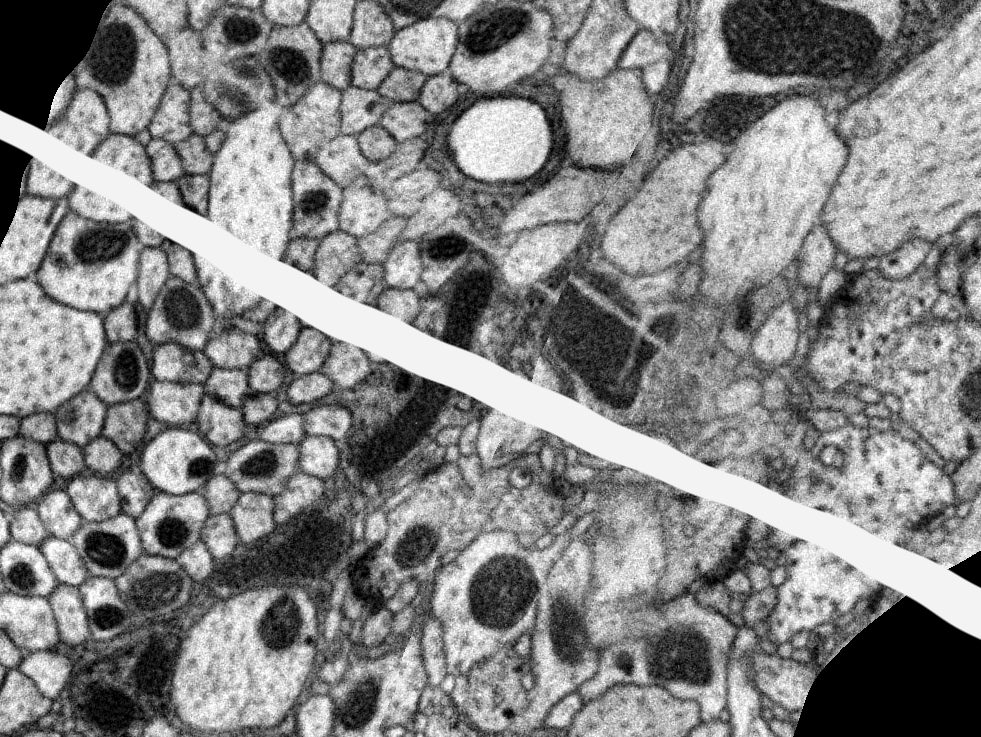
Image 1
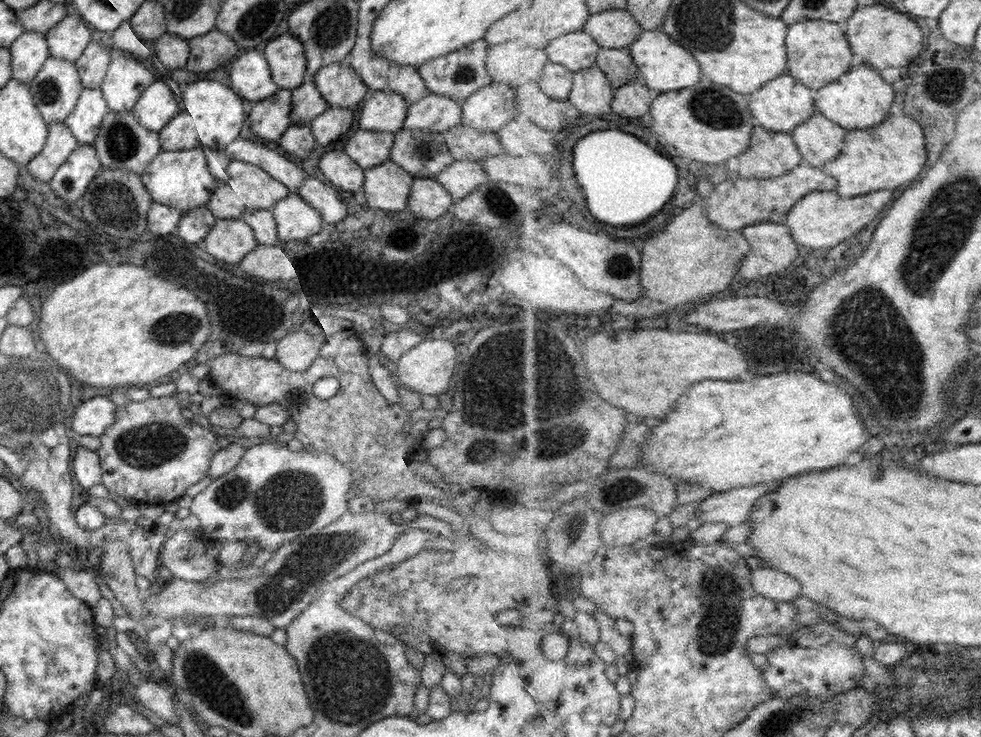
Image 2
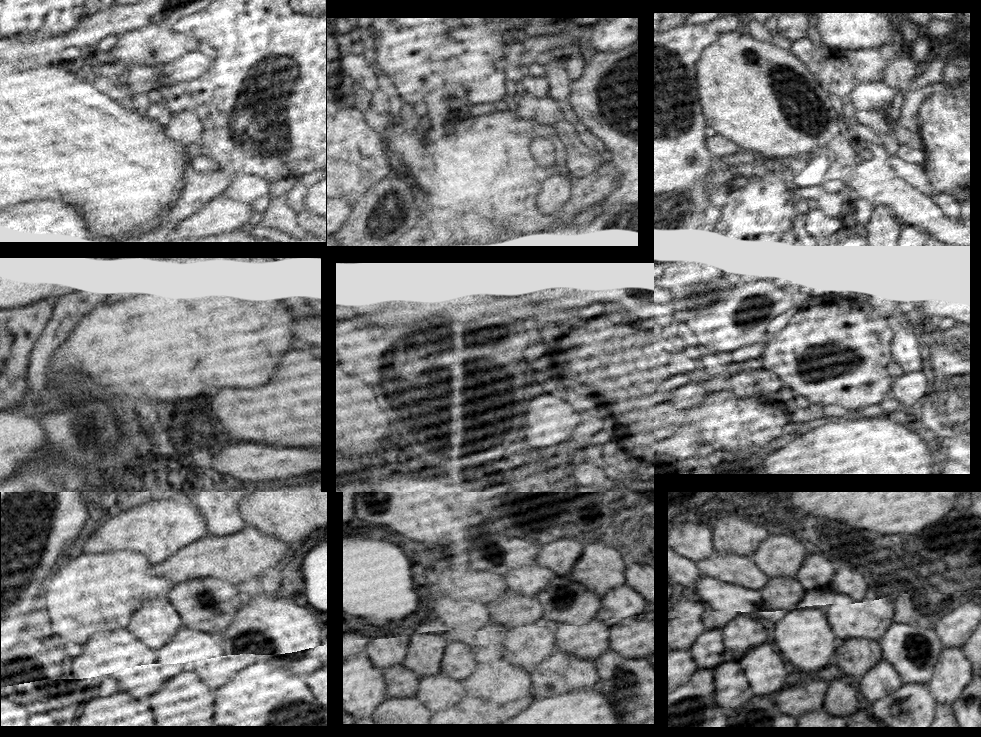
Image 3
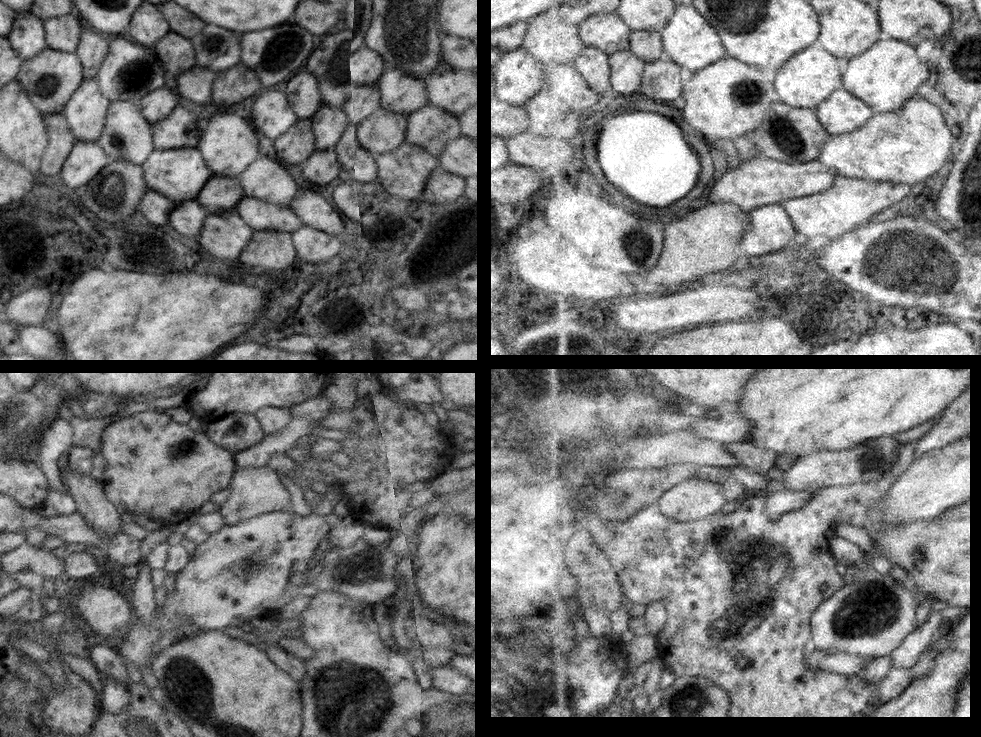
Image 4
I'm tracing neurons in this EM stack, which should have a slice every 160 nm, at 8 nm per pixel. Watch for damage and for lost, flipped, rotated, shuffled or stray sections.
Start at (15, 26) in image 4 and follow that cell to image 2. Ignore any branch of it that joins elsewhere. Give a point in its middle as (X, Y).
(27, 56)

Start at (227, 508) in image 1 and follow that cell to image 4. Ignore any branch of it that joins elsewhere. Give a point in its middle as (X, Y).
(222, 194)

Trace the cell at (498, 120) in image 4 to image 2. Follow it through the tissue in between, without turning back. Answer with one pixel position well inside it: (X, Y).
(465, 144)

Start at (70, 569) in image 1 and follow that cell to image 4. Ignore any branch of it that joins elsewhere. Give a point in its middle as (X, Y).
(85, 112)

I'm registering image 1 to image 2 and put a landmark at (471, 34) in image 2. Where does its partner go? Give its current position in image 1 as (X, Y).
(283, 172)

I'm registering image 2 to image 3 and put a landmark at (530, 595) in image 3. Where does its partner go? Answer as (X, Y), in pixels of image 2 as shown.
(455, 149)

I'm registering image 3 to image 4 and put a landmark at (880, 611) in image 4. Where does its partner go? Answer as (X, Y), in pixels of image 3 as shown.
(131, 82)

